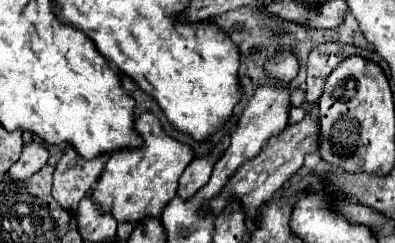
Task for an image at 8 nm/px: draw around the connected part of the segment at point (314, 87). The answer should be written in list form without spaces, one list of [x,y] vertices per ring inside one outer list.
[[[308,77],[306,80],[307,89],[305,99],[310,101],[310,104],[315,104],[323,93],[325,81],[320,78]]]

